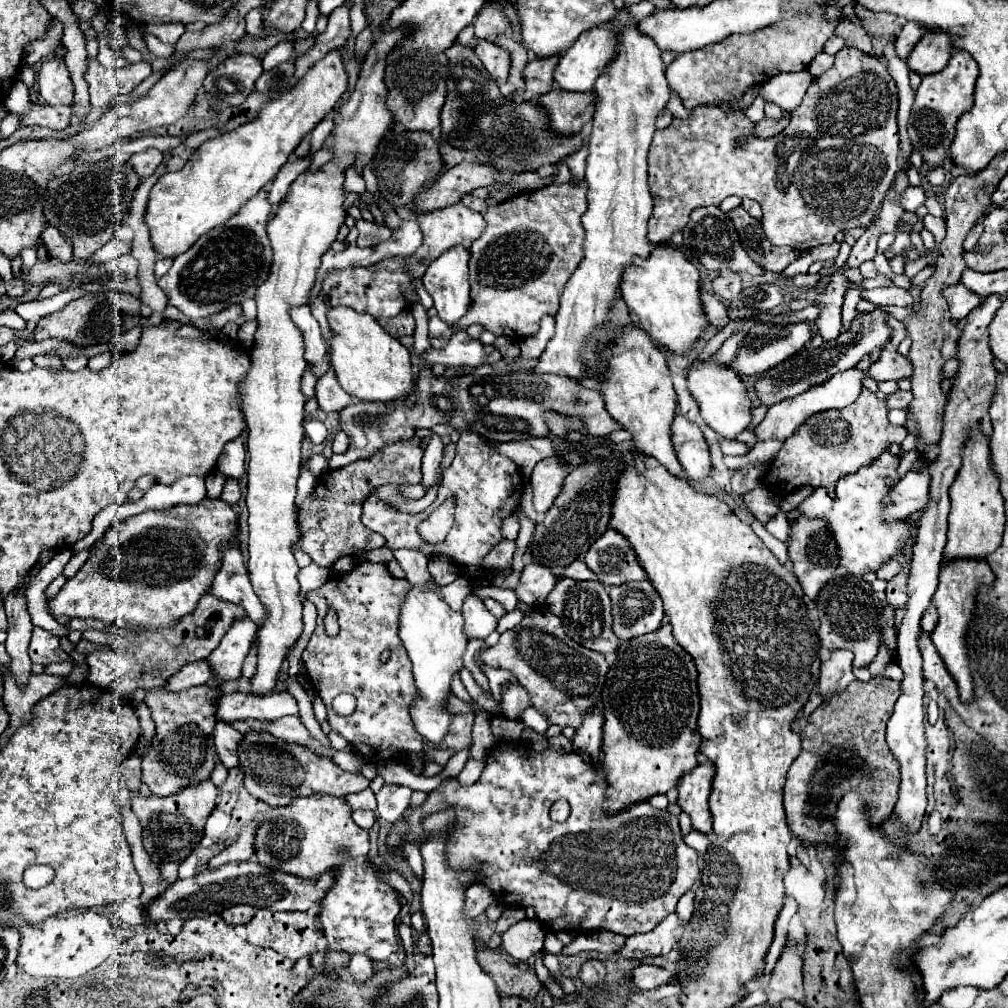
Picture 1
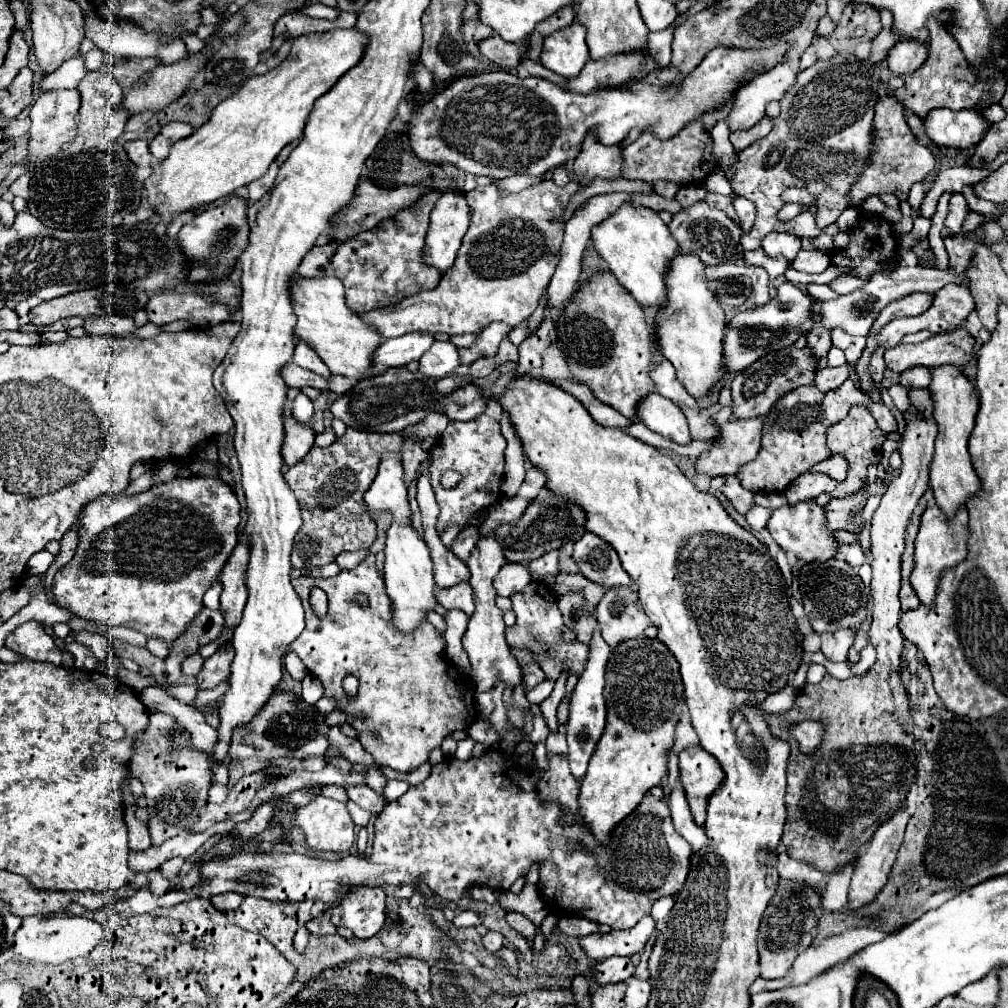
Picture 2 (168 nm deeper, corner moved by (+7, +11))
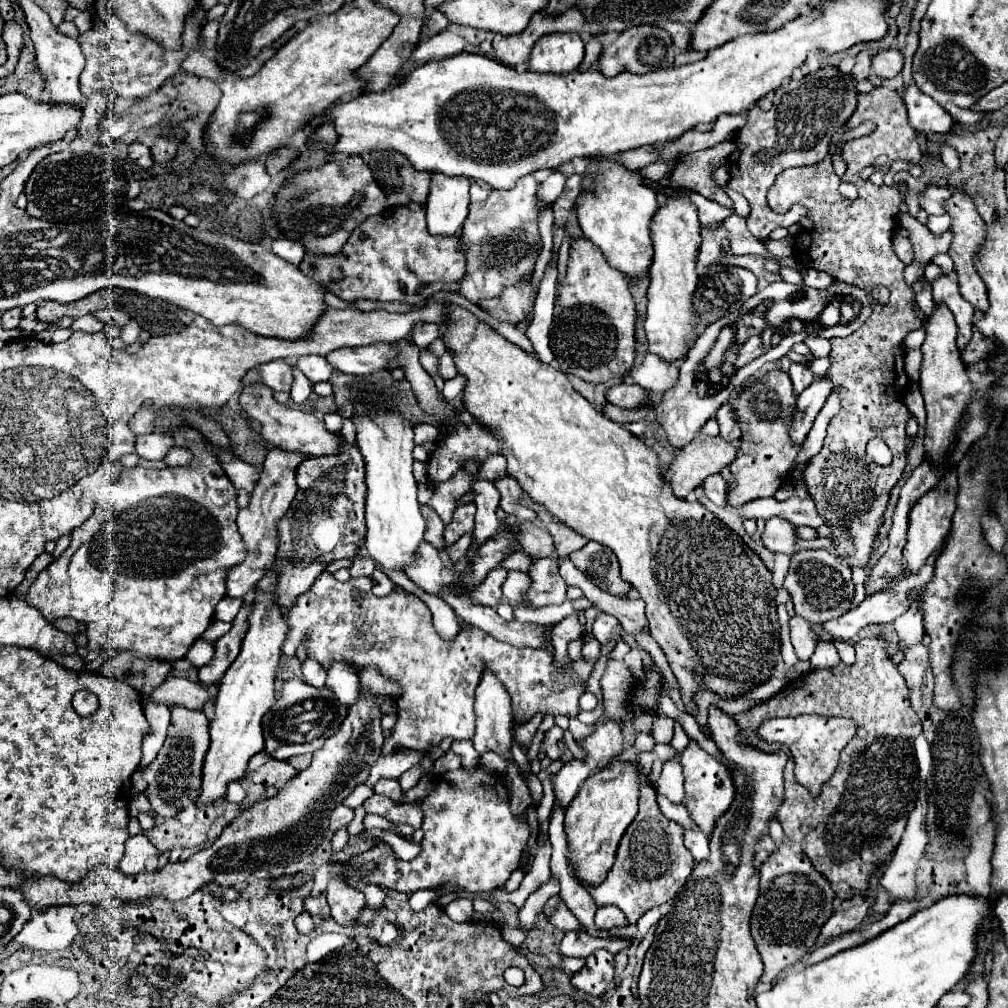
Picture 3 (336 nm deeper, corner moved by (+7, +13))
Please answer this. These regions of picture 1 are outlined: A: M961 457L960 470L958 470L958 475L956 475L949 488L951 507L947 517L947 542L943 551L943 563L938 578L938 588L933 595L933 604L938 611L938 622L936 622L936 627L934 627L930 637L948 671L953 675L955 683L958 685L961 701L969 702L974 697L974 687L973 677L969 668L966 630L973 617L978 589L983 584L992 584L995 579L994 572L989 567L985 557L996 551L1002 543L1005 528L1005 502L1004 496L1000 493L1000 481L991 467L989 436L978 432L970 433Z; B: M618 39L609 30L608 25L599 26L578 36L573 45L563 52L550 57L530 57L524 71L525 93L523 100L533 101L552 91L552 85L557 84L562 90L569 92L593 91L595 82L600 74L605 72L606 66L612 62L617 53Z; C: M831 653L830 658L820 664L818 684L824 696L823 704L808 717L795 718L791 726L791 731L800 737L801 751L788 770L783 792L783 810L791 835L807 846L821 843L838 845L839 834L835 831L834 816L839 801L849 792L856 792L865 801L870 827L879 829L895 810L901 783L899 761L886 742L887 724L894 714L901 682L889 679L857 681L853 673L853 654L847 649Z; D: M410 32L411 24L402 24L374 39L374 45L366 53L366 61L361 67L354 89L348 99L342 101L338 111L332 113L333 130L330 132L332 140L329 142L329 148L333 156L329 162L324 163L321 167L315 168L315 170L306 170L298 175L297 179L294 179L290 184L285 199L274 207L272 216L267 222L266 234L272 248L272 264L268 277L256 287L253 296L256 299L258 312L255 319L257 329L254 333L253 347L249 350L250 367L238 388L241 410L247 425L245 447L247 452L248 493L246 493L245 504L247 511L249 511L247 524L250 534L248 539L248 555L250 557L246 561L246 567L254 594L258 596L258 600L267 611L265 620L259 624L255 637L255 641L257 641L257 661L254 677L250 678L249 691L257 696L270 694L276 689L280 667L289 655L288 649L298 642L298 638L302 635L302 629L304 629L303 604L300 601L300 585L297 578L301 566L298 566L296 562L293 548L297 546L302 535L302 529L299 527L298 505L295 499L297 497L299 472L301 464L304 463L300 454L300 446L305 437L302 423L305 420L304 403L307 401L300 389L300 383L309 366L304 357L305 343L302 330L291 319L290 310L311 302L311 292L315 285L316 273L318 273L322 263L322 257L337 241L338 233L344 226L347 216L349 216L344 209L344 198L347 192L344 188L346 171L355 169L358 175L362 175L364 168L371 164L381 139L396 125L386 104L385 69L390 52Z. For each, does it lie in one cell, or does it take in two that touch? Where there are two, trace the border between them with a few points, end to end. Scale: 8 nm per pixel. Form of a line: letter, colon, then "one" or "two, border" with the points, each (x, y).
A: two, border (984, 558), (960, 557), (943, 560)
B: two, border (561, 54), (552, 72), (552, 78), (555, 83)
C: two, border (855, 680), (852, 680), (839, 693), (831, 693), (824, 697)
D: one

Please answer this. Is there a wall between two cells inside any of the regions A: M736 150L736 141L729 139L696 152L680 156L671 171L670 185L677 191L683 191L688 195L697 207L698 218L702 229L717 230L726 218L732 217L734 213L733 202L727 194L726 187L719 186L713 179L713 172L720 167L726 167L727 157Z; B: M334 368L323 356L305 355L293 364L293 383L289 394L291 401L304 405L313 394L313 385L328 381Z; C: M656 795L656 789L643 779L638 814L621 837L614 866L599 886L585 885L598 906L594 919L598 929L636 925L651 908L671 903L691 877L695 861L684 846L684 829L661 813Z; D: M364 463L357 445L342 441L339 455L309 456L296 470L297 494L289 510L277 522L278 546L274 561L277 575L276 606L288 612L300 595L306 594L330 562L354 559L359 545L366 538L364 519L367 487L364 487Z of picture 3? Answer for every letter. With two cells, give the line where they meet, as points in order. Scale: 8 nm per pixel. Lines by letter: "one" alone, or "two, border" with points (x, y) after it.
A: two, border (682, 190), (697, 191), (704, 197), (731, 209)
B: two, border (295, 363), (296, 367), (312, 385)
C: two, border (598, 907), (609, 904), (618, 907), (629, 923)
D: one

